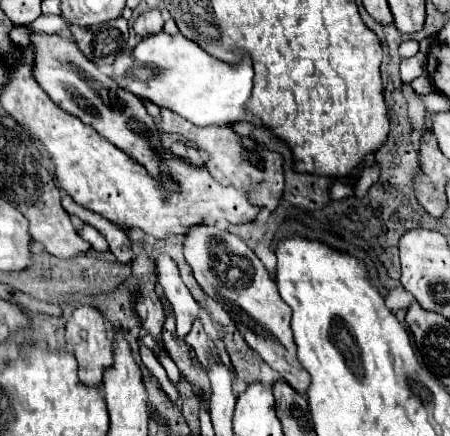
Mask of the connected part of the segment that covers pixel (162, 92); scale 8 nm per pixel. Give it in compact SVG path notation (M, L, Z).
M159 32L155 36L143 38L129 54L117 56L113 80L121 88L133 92L135 96L153 100L155 104L165 106L165 108L173 110L175 114L183 116L185 120L193 122L195 126L227 126L227 124L235 124L235 122L243 122L243 120L251 118L251 114L247 112L247 106L245 106L249 102L249 94L251 94L251 86L253 86L251 58L245 54L239 62L223 62L223 60L207 54L203 48L199 48L197 42L191 42L183 34L171 36L171 34Z

